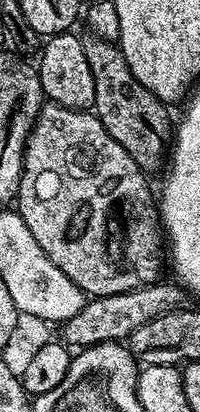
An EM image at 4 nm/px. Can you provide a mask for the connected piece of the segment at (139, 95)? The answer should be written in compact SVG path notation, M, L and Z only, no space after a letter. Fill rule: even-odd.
M94 36L83 38L85 60L89 60L89 68L93 71L93 92L95 104L93 113L105 124L105 132L133 156L140 170L151 172L154 166L162 167L169 154L169 143L173 138L173 118L167 115L168 107L125 64L125 56L118 45L106 42Z

